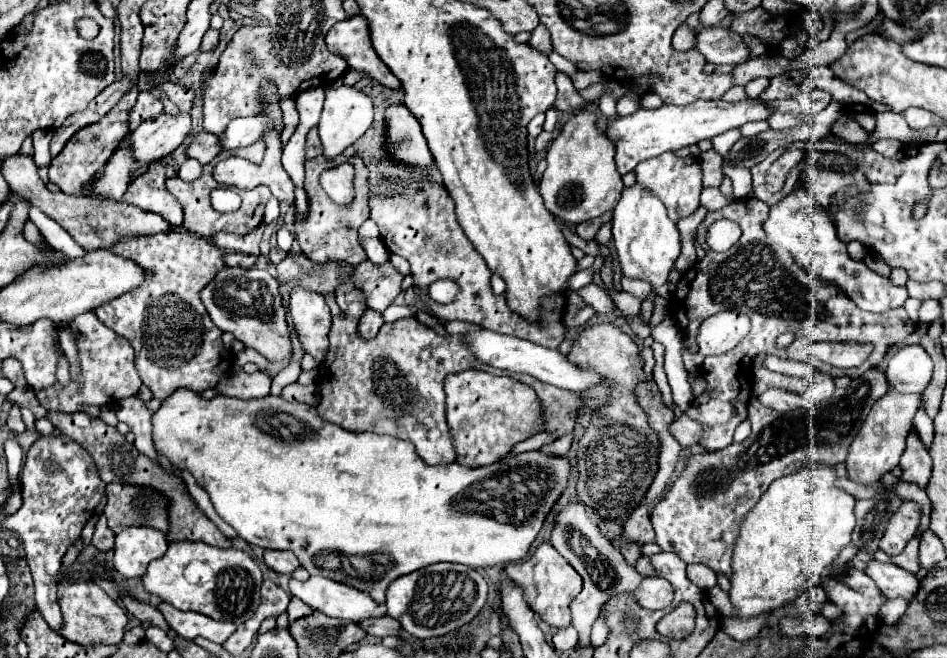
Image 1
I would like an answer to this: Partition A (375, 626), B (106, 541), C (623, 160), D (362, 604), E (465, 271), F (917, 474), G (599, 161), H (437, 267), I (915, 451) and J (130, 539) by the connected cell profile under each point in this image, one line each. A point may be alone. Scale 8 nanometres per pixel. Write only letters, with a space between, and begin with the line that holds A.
A
B
C
D
E H
F I
G
J

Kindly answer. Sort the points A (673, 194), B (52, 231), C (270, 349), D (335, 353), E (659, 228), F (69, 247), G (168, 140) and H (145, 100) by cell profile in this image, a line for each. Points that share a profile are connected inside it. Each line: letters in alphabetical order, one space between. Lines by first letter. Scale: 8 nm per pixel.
A
B F
C
D
E
G
H

